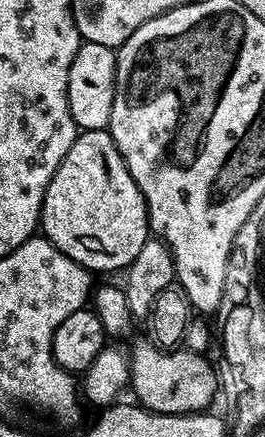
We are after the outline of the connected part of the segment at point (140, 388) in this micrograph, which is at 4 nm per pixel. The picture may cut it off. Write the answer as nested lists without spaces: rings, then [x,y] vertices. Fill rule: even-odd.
[[[144,339],[141,345],[130,349],[130,389],[136,392],[136,397],[143,408],[154,413],[203,413],[216,397],[216,373],[208,362],[207,356],[187,351],[169,351]]]

